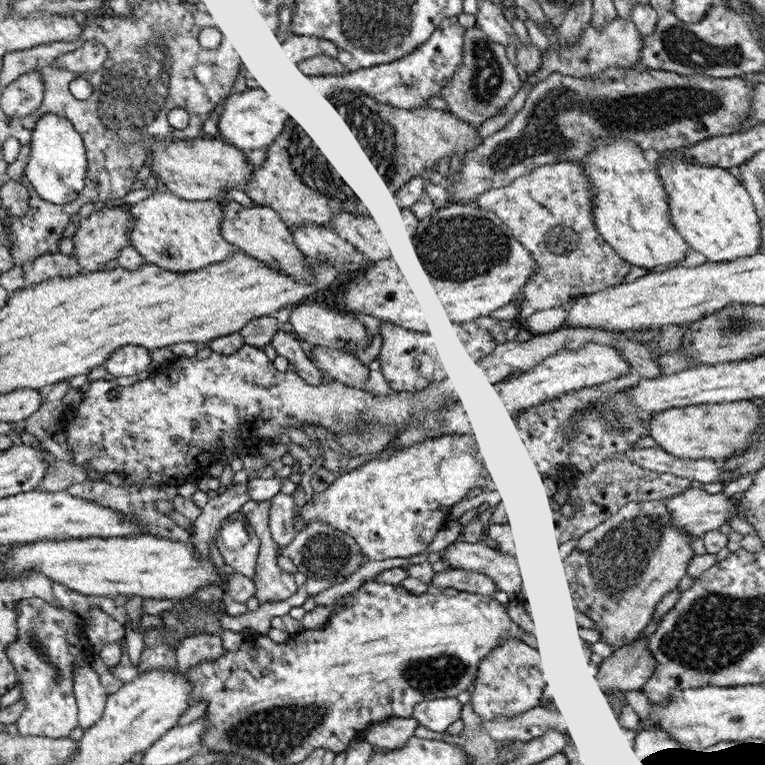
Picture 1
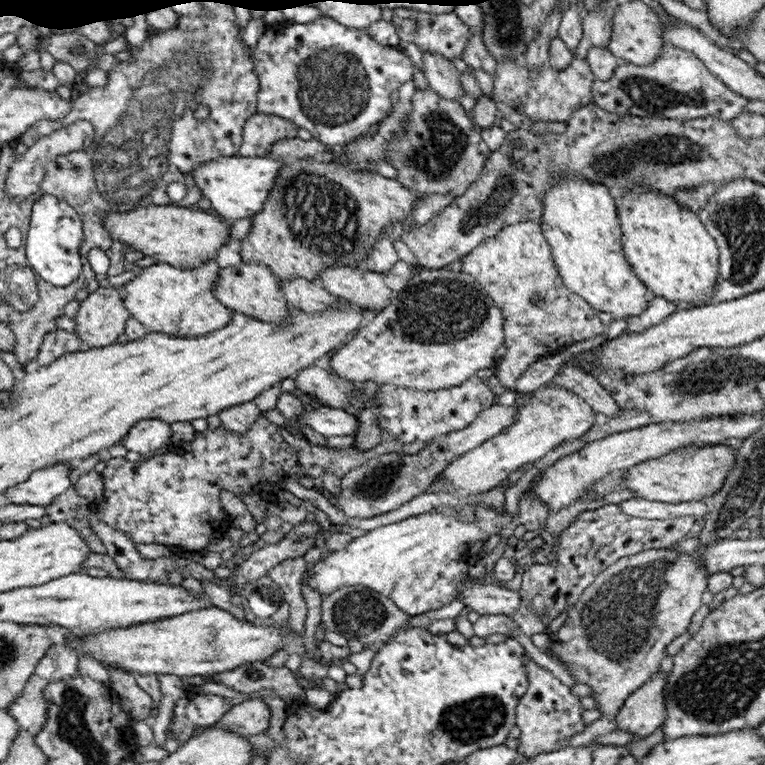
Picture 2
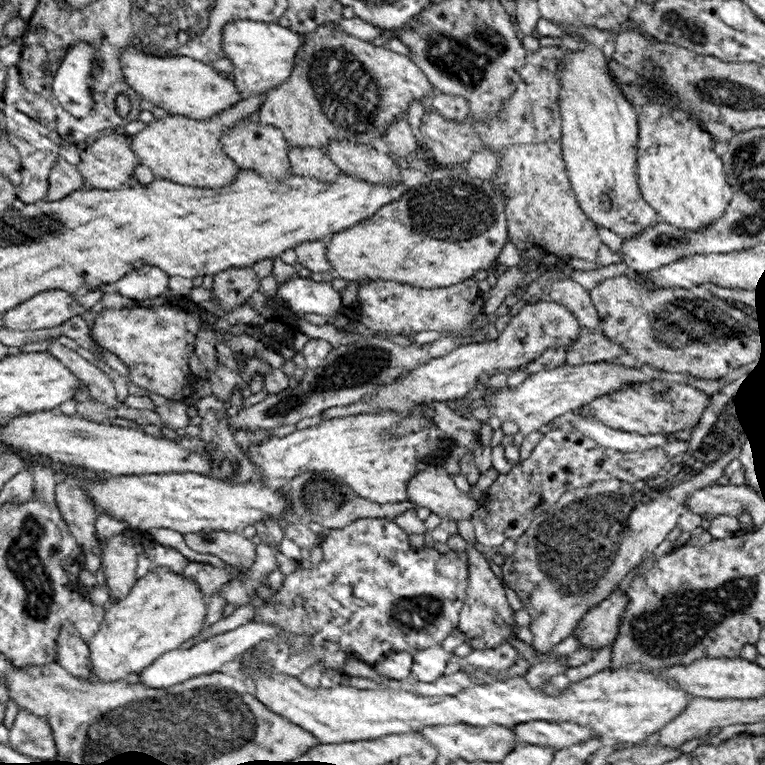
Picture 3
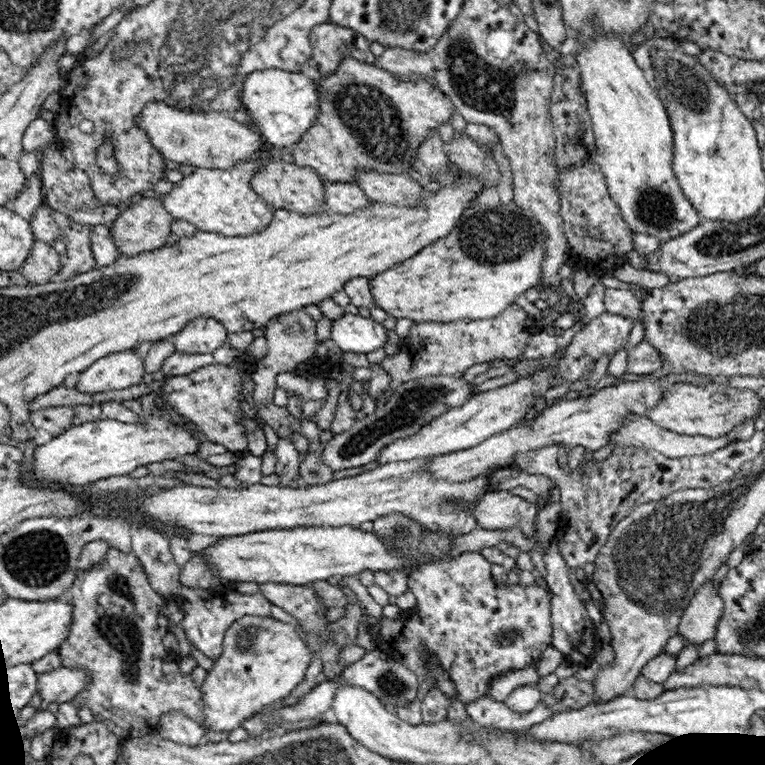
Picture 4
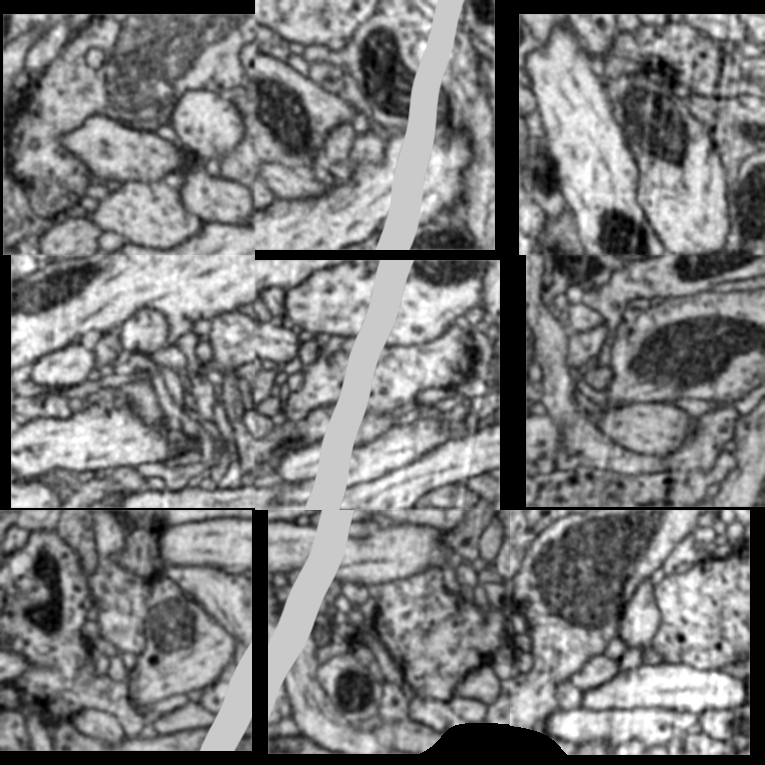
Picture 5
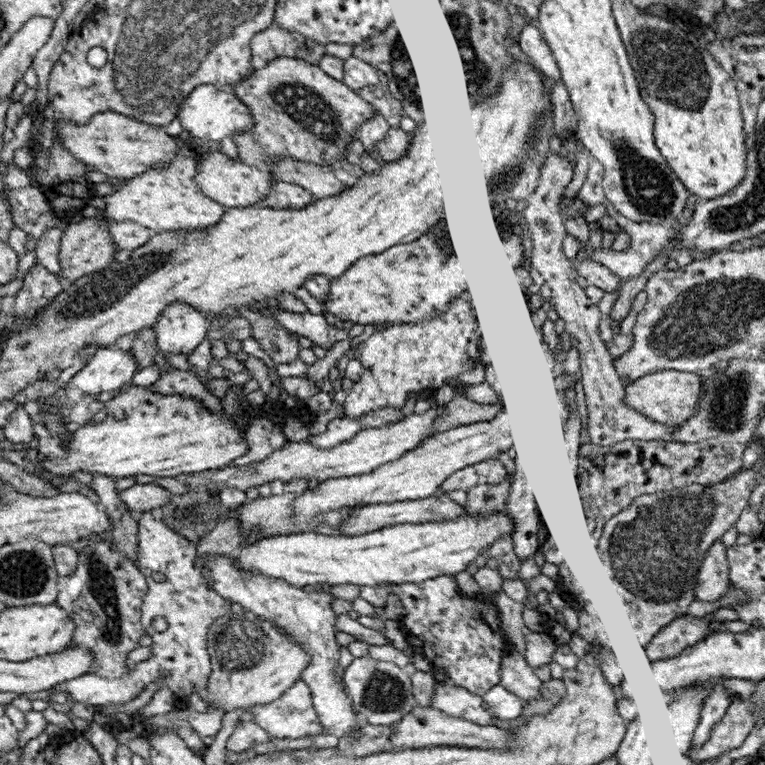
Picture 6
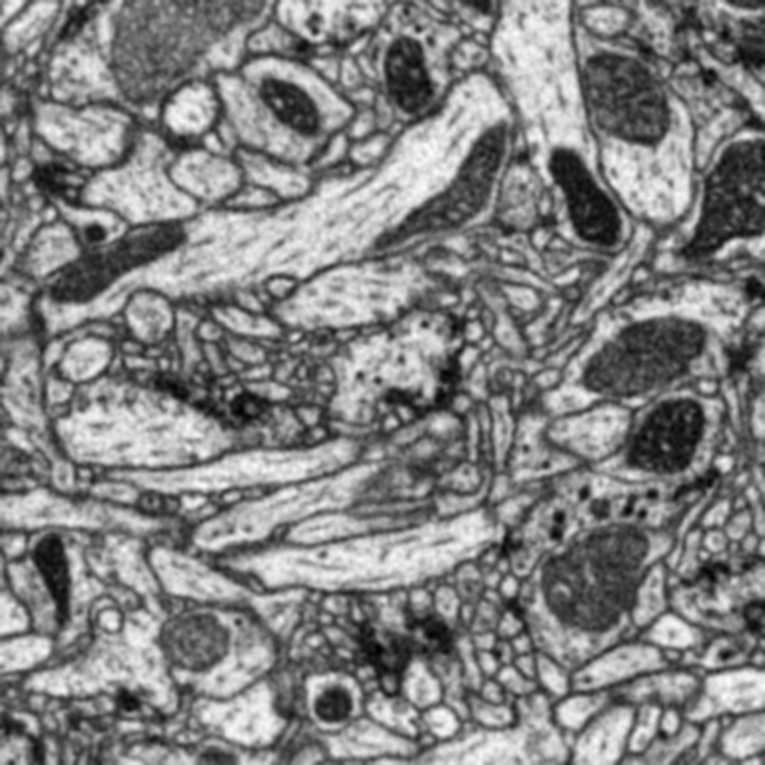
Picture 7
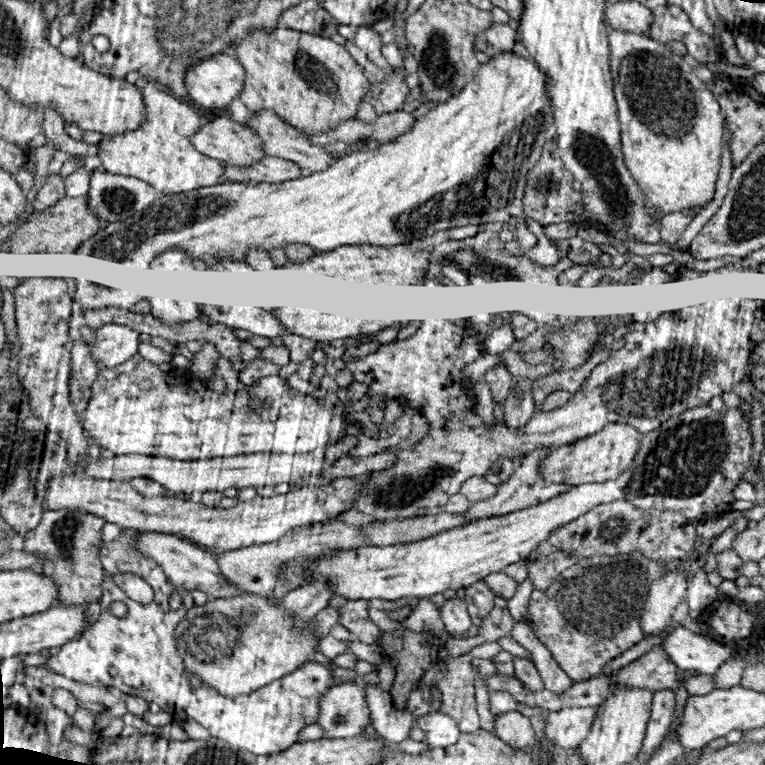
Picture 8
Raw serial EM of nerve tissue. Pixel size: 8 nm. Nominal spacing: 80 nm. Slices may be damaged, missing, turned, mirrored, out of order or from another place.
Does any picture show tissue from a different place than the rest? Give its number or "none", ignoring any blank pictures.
none

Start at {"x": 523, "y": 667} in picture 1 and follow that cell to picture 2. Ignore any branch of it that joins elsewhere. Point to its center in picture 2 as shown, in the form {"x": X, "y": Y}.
{"x": 548, "y": 714}

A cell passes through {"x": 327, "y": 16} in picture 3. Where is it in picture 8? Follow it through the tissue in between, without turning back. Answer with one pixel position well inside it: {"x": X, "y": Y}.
{"x": 306, "y": 16}

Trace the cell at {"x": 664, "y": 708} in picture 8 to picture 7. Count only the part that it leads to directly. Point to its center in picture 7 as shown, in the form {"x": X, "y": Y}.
{"x": 645, "y": 729}

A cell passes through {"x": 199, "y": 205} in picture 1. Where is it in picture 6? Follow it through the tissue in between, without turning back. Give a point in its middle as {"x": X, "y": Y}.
{"x": 162, "y": 201}

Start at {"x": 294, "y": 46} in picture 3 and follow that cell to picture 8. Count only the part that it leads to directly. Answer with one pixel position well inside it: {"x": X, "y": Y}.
{"x": 214, "y": 83}

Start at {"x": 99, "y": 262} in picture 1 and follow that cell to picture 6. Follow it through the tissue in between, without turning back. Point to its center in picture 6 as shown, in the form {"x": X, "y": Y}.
{"x": 86, "y": 248}

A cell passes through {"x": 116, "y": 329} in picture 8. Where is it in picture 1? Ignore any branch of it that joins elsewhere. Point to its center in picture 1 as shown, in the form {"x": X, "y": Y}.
{"x": 15, "y": 408}

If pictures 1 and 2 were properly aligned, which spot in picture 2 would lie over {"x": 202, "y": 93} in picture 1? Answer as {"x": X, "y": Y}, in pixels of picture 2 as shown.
{"x": 198, "y": 164}

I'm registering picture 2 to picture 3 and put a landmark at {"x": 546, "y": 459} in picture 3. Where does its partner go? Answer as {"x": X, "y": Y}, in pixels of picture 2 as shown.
{"x": 572, "y": 541}

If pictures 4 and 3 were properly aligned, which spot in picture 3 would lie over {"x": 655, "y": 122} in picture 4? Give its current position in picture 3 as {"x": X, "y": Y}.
{"x": 618, "y": 113}

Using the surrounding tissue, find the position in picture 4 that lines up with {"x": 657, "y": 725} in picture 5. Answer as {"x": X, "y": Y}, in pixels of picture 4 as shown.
{"x": 724, "y": 709}

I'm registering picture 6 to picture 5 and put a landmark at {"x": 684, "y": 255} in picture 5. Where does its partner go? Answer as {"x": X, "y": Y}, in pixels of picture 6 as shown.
{"x": 704, "y": 215}

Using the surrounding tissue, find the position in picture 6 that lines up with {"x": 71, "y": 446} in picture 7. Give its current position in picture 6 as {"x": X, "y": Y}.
{"x": 107, "y": 453}

